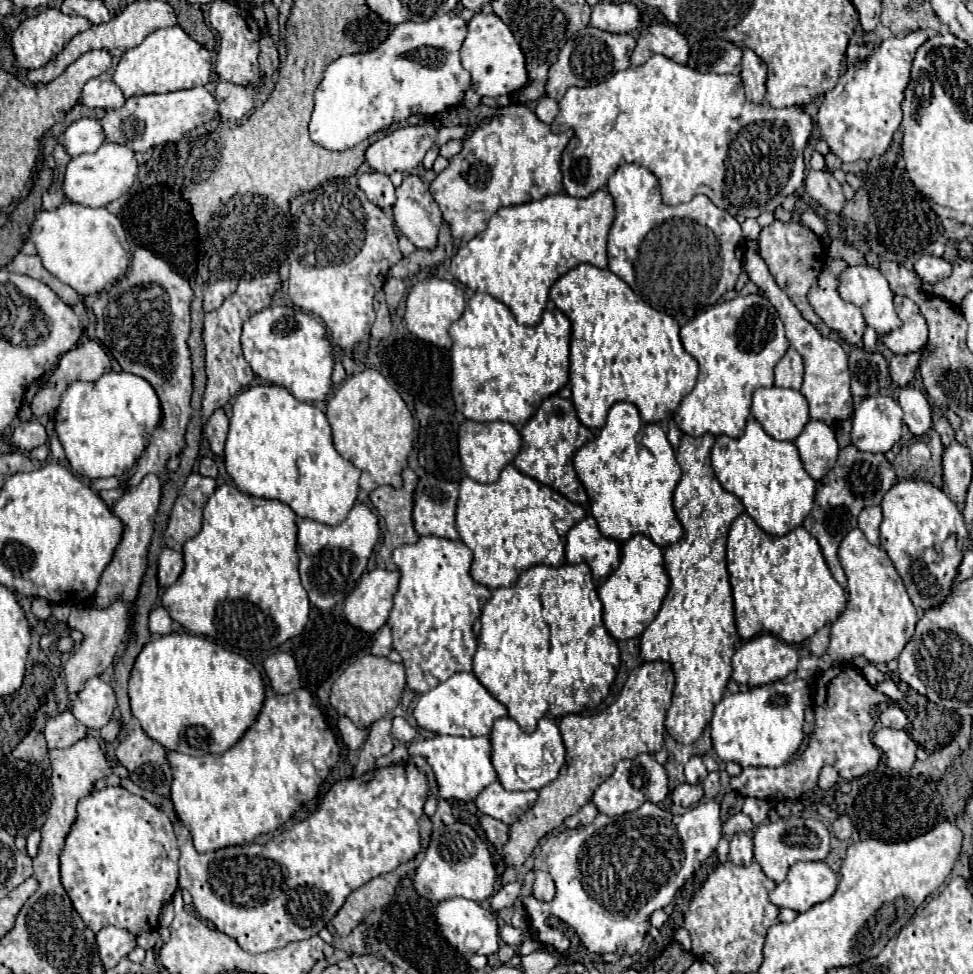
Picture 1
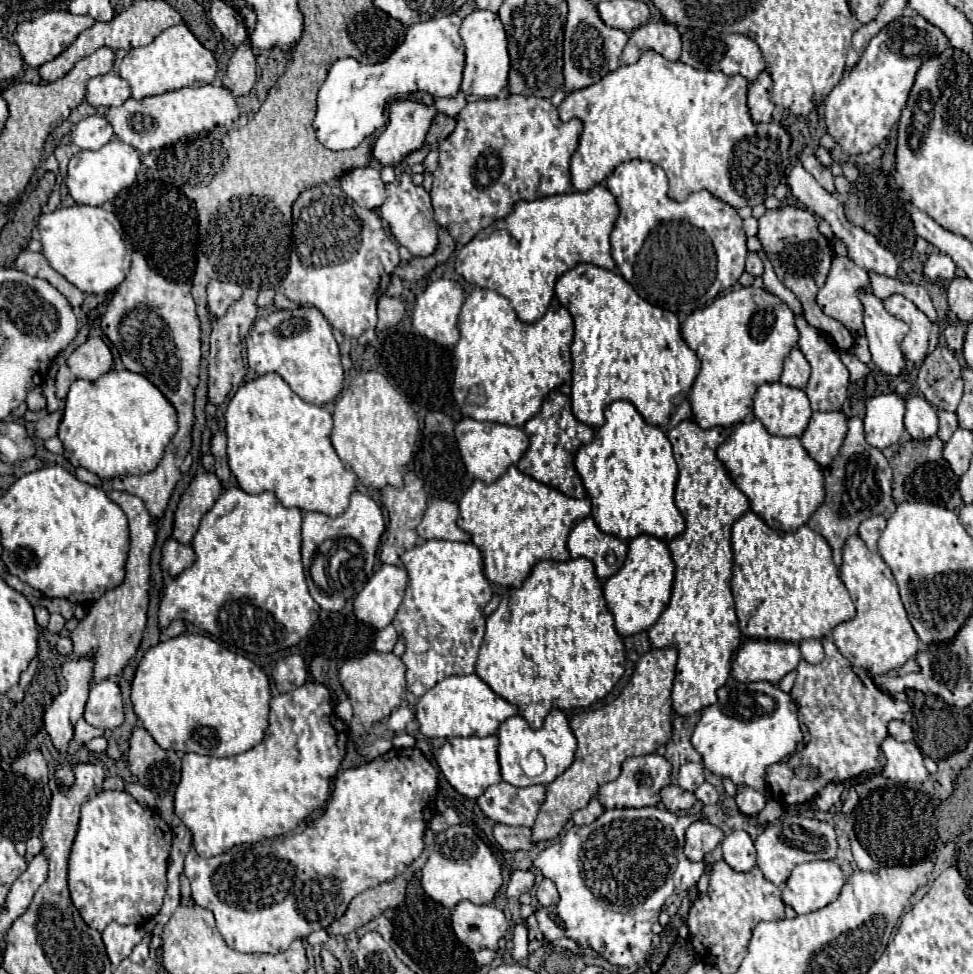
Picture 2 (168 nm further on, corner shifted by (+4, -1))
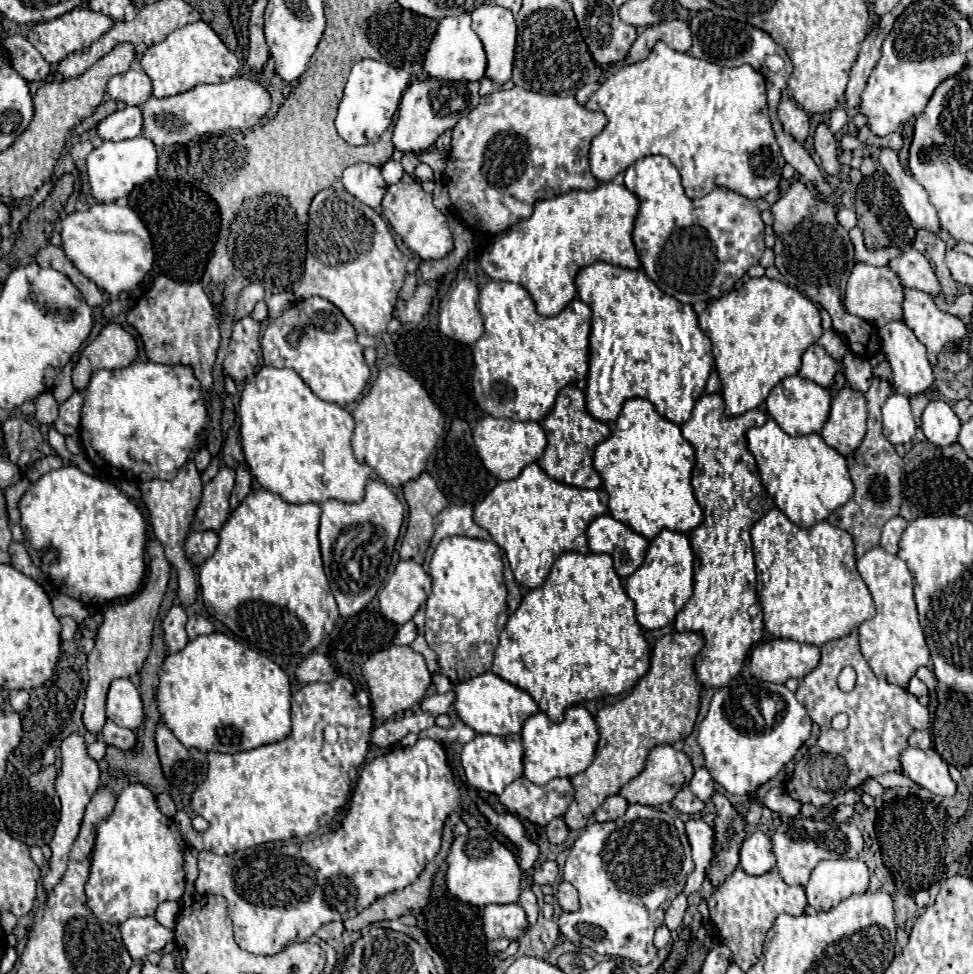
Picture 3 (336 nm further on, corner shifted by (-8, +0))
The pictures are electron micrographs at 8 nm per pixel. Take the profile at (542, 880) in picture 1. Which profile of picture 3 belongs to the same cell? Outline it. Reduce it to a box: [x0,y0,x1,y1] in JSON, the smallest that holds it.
[556,881,580,911]

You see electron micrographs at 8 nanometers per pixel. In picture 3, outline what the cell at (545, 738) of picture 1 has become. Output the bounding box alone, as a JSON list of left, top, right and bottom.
[520,707,598,785]

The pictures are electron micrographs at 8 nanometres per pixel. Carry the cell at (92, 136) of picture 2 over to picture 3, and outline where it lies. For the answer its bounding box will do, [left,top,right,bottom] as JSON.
[96,107,142,141]

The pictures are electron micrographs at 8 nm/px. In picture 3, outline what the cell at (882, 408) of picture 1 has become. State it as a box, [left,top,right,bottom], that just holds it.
[882,393,916,445]

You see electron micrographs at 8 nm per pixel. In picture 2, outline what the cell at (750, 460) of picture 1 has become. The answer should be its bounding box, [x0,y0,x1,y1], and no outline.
[718,420,826,530]

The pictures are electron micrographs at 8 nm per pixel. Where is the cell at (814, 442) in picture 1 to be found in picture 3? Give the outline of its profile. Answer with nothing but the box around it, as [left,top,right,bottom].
[822,389,866,455]

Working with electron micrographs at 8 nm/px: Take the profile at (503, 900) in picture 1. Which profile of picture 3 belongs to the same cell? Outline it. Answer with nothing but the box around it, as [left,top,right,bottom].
[532,861,558,885]

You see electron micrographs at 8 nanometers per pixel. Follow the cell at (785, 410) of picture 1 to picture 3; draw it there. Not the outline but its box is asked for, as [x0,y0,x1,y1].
[766,375,830,435]

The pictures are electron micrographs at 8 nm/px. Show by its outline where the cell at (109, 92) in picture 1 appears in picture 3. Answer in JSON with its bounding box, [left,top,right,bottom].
[106,71,152,105]

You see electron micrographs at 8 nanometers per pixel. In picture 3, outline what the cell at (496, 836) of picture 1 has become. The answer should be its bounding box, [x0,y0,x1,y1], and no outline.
[546,817,568,843]

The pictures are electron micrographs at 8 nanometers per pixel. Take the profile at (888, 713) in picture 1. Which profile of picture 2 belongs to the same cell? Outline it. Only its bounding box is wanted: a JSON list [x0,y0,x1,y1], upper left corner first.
[888,720,914,742]

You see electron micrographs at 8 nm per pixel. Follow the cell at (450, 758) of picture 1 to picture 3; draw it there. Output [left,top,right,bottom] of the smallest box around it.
[460,735,522,795]

